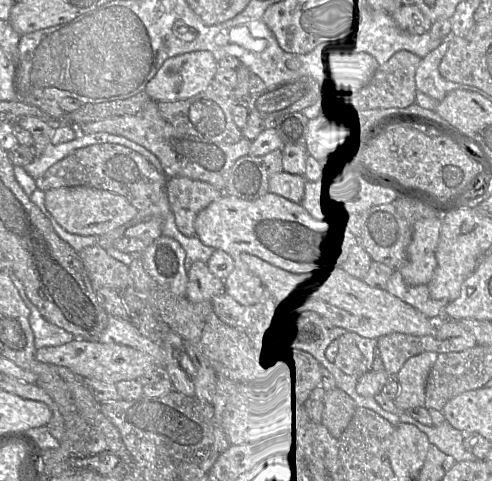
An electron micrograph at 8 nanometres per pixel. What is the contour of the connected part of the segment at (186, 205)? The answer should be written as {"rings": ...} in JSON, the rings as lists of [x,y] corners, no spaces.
{"rings":[[[187,177],[168,178],[166,192],[176,226],[187,237],[196,235],[195,219],[198,213],[223,194],[209,183]]]}

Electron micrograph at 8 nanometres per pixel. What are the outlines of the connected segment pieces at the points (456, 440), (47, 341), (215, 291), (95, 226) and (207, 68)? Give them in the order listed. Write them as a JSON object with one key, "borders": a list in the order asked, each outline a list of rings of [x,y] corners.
{"borders":[[[[400,412],[399,421],[417,427],[419,431],[426,434],[432,445],[436,446],[444,454],[452,456],[457,462],[476,459],[464,447],[464,433],[453,428],[446,421],[439,426],[426,426],[420,424],[405,412]]],[[[10,268],[10,278],[17,288],[21,298],[30,310],[29,324],[34,334],[34,344],[37,349],[42,347],[60,346],[73,341],[74,336],[66,330],[48,322],[32,304],[26,295],[23,284]]],[[[196,261],[188,270],[186,297],[193,302],[211,302],[218,295],[226,292],[224,281],[217,278],[207,265]]],[[[82,186],[60,187],[45,191],[45,207],[66,231],[82,236],[102,236],[127,224],[138,213],[138,209],[119,194]]],[[[209,51],[170,57],[147,83],[145,92],[155,102],[178,101],[204,91],[214,80],[218,62]]]]}

